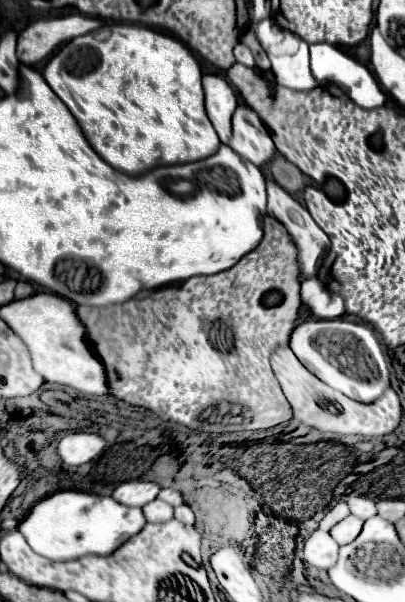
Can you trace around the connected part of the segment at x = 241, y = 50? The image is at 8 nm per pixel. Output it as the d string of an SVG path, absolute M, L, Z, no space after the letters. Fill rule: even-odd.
M239 43L239 45L235 47L235 57L237 57L239 63L243 63L243 65L247 65L247 67L255 67L255 61L253 61L253 55L251 55L251 49L249 49L247 45Z

